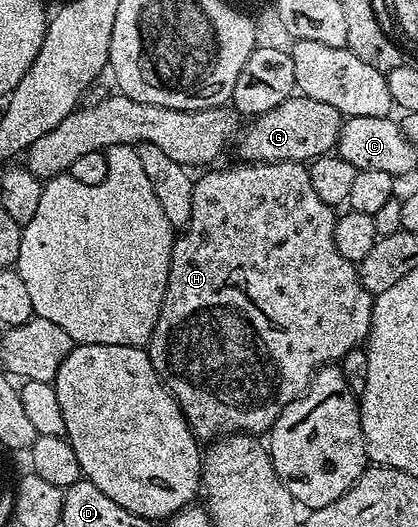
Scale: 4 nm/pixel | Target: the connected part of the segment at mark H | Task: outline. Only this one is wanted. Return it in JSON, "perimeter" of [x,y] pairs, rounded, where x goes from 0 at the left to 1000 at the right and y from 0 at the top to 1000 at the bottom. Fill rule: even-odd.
{"perimeter":[[[696,306],[579,307],[574,315],[529,317],[522,324],[493,323],[481,328],[493,332],[469,334],[457,381],[457,419],[416,452],[395,569],[385,581],[380,609],[371,609],[371,624],[352,653],[361,693],[371,693],[371,708],[380,708],[395,736],[421,753],[433,782],[440,784],[452,812],[462,816],[462,825],[474,837],[517,837],[569,822],[641,820],[667,791],[667,784],[677,784],[677,776],[687,776],[696,761],[706,761],[739,736],[739,725],[749,721],[749,712],[766,696],[804,691],[840,662],[864,658],[880,645],[888,624],[888,594],[897,564],[864,537],[856,501],[830,495],[830,488],[821,488],[821,480],[806,476],[801,469],[806,408],[799,395],[787,393],[782,381],[763,374],[763,366],[754,366],[737,315]]]}

